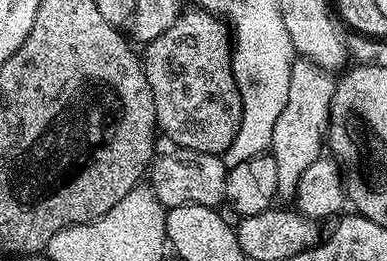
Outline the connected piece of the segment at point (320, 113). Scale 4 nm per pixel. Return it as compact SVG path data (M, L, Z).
M304 59L294 60L291 67L291 83L287 87L287 103L283 111L279 111L279 120L275 123L273 132L273 144L271 146L271 156L278 167L278 187L277 192L281 197L292 198L297 191L299 175L311 167L317 158L322 156L323 146L327 141L327 130L329 128L329 108L335 88L335 77L328 69L320 69L315 63Z

